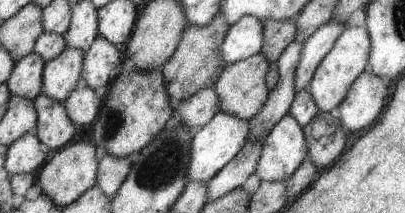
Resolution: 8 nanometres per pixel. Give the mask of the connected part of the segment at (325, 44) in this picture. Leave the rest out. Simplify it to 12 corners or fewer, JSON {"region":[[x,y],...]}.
{"region":[[332,18],[305,40],[298,92],[309,88],[347,22]]}

